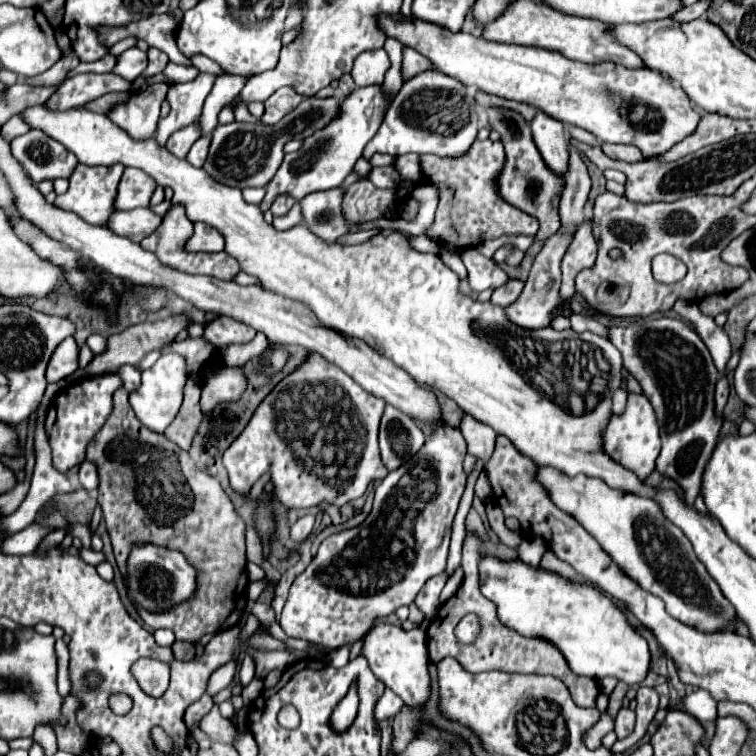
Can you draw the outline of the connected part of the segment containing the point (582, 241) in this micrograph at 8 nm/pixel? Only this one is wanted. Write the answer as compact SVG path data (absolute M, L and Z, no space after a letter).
M585 220L573 234L573 240L561 261L562 283L559 290L561 296L571 298L575 294L575 276L581 270L591 268L595 264L595 258L597 258L597 240L593 238L591 220Z

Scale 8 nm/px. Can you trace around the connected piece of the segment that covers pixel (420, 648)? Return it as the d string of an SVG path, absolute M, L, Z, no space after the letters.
M375 624L363 644L363 656L369 660L373 674L393 690L407 708L423 708L431 696L431 676L429 676L429 650L427 636L421 628L403 630L393 624Z

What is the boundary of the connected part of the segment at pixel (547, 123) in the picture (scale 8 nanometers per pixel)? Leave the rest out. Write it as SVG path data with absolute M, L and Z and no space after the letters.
M537 110L535 118L531 120L531 130L533 130L533 140L545 160L545 164L557 172L565 174L567 172L567 160L569 160L569 134L565 130L565 124L559 120L553 120L551 116L545 116L545 112Z

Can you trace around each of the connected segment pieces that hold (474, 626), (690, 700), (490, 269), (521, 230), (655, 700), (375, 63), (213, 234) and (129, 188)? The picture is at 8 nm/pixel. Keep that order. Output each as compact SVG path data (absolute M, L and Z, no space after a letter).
M473 614L465 616L465 618L457 624L457 628L455 628L455 636L457 636L457 640L463 642L463 644L471 644L473 640L477 640L479 632L481 632L481 622L479 622L477 616L473 616Z
M695 690L685 698L681 698L681 706L701 722L709 722L717 718L717 702L705 690Z
M473 248L465 250L461 254L461 260L469 270L467 280L469 280L469 286L471 286L473 292L481 292L481 290L487 290L487 288L493 290L493 288L505 284L507 278L509 278L491 258L481 256Z
M475 142L465 156L459 158L441 158L433 154L421 156L421 168L425 178L441 190L441 200L437 208L437 216L433 226L429 228L427 236L435 242L455 244L457 248L477 246L485 240L493 240L499 236L517 236L519 234L534 236L538 229L537 219L509 206L505 200L497 196L495 178L501 172L505 162L501 142Z
M641 686L637 690L637 708L635 708L635 712L637 712L637 724L635 724L635 730L625 740L617 740L611 750L613 752L625 752L631 746L635 746L645 736L647 726L653 720L657 708L659 708L659 694L655 692L655 688Z
M369 50L363 52L351 70L351 76L357 86L367 86L367 84L381 84L385 72L389 68L389 56L387 52L381 50Z
M195 224L193 236L185 242L185 250L189 252L221 252L225 248L225 238L207 224Z
M125 168L115 196L115 210L133 210L149 206L157 182L139 168Z

